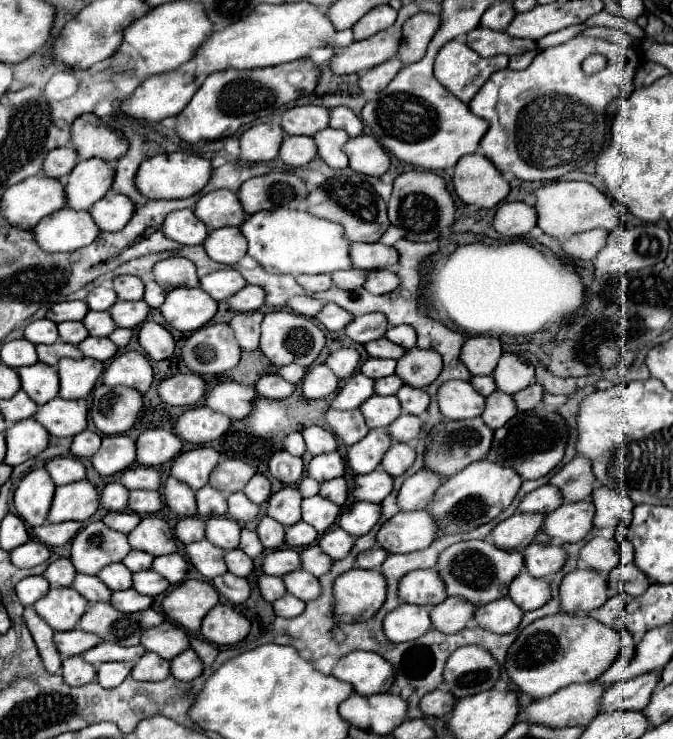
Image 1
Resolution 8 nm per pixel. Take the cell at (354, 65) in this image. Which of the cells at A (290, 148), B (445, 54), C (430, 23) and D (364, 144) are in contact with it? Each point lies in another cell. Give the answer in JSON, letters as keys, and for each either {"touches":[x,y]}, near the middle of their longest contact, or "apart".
{"A":"apart","B":"apart","C":{"touches":[399,45]},"D":"apart"}

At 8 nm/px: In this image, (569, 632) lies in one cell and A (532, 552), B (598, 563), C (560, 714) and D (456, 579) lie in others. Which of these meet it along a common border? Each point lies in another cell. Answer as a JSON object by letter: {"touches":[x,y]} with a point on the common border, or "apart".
{"A":"apart","B":"apart","C":{"touches":[562,688]},"D":"apart"}

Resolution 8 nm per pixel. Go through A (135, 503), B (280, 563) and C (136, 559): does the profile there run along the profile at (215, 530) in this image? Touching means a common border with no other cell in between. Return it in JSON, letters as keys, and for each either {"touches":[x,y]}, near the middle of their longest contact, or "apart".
{"A":"apart","B":"apart","C":"apart"}

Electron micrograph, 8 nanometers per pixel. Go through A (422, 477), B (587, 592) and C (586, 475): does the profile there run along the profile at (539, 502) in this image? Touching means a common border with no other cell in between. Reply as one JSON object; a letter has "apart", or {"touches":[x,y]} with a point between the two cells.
{"A":"apart","B":"apart","C":{"touches":[559,490]}}

